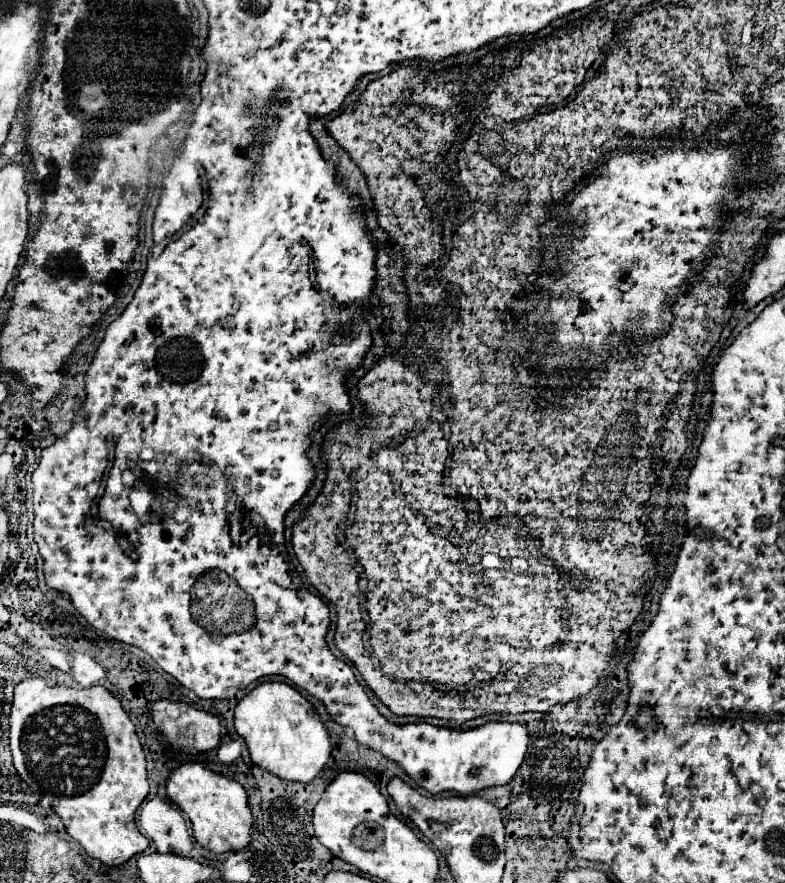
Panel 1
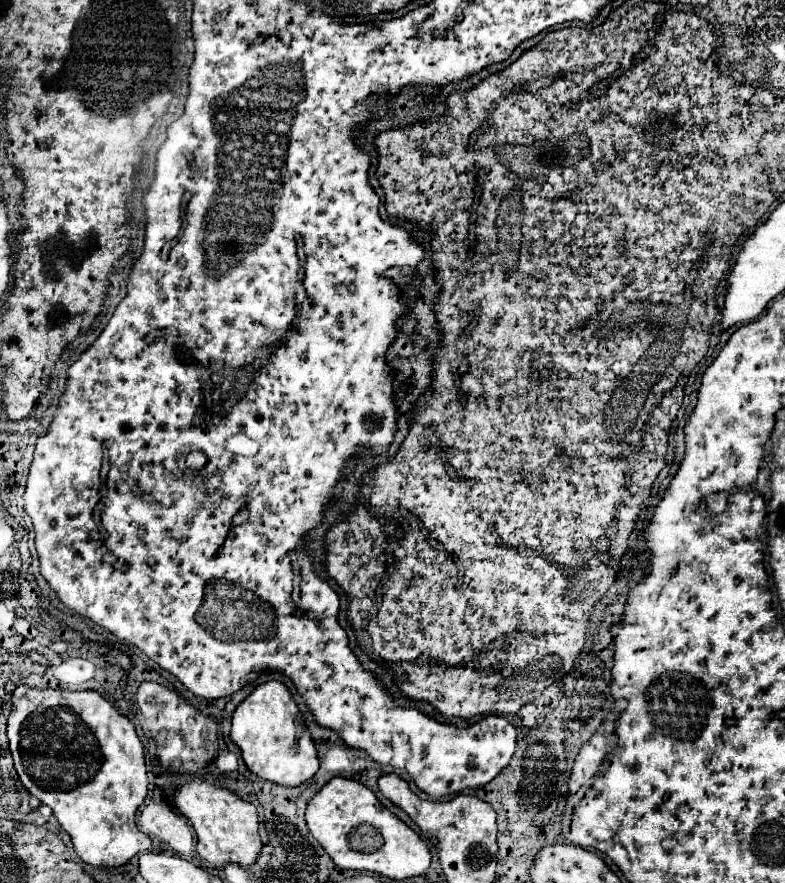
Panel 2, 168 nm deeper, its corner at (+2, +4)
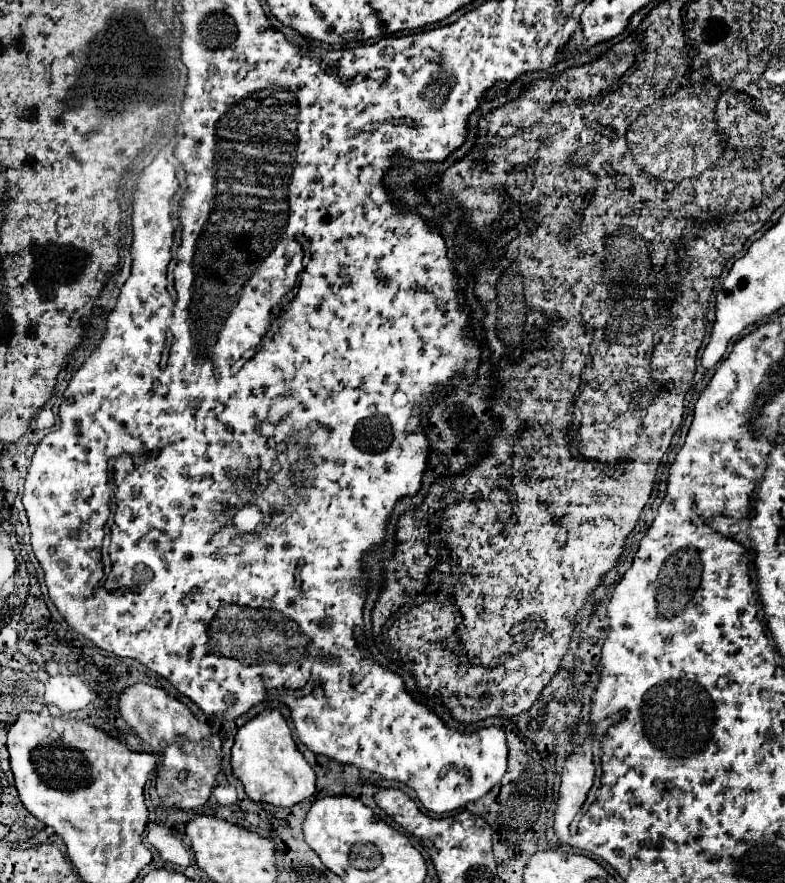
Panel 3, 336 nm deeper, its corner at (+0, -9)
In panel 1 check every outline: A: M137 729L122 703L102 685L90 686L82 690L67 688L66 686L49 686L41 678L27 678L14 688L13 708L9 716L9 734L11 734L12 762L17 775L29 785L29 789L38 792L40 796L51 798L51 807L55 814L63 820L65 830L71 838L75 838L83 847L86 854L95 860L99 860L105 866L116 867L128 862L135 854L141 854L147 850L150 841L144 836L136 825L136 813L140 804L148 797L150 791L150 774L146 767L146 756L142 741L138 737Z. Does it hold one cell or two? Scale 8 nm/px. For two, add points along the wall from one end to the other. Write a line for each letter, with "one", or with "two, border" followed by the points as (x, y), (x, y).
A: one

